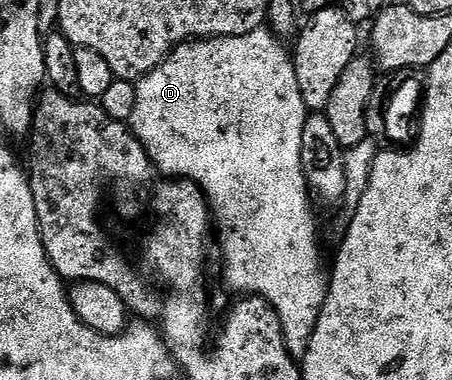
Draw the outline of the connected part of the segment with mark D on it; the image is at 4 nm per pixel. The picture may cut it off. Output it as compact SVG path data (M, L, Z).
M264 27L262 29L254 29L249 31L249 35L241 35L240 37L209 37L206 39L200 39L198 41L187 41L183 45L178 45L172 53L165 58L160 65L149 74L148 77L143 77L135 85L135 102L133 103L133 115L129 122L129 128L132 133L135 134L135 138L141 143L141 147L145 149L149 155L149 159L159 170L162 176L168 179L182 179L184 181L194 181L199 186L204 197L207 199L207 208L209 210L210 220L213 222L213 233L219 236L219 249L223 252L223 277L227 280L227 285L233 292L239 293L235 295L254 295L256 297L262 297L272 307L273 311L277 311L277 315L281 319L281 331L283 332L283 342L287 344L287 349L290 351L291 356L299 359L302 358L303 352L309 347L309 339L313 335L313 331L317 327L317 319L321 315L321 307L325 303L327 298L327 285L325 284L325 269L323 273L323 253L319 250L319 225L315 222L315 213L311 210L313 206L313 197L307 187L307 180L303 174L303 168L301 167L301 131L303 130L303 118L305 116L305 110L303 107L303 100L301 99L301 91L297 87L297 79L295 78L295 62L292 54L289 52L288 46L284 42L280 41L270 28Z

